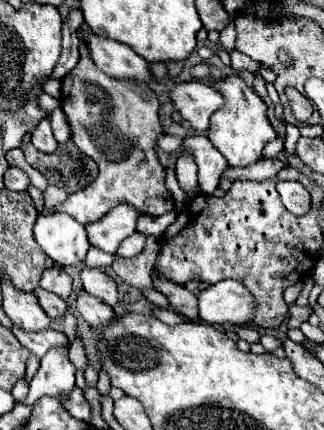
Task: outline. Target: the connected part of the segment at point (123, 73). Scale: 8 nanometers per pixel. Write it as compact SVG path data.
M89 31L85 39L87 51L93 63L115 79L137 79L149 83L153 77L147 71L147 61L139 57L131 47L111 41L109 37L99 37Z

